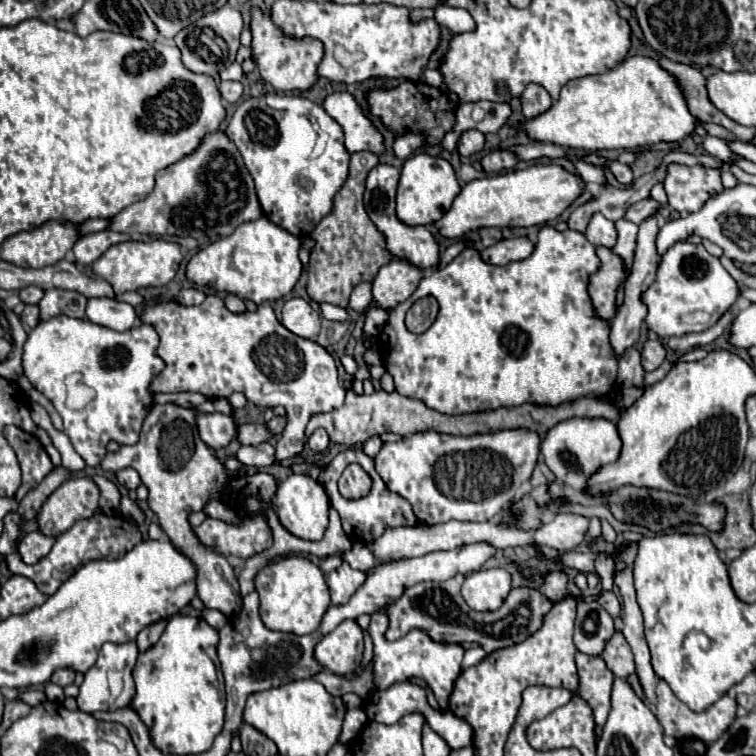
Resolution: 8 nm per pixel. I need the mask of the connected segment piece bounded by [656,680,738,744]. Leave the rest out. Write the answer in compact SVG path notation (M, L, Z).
M660 680L656 686L656 694L658 694L658 704L656 704L656 718L664 728L664 734L674 736L674 738L698 738L706 744L718 740L722 736L722 732L730 726L730 722L734 722L736 718L736 700L730 698L728 694L724 694L718 702L714 702L708 710L704 712L692 712L684 702L680 702L676 698L676 694L670 690L670 686Z

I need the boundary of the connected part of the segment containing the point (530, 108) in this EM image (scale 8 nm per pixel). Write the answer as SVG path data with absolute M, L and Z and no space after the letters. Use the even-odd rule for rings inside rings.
M530 84L522 94L522 114L526 120L536 118L552 106L552 98L542 86Z

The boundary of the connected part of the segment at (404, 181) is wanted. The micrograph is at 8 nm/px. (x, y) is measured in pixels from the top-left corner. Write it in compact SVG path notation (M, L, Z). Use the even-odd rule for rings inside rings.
M426 152L412 154L400 174L400 186L396 194L396 216L408 226L430 226L438 222L460 194L460 184L452 166L444 158L430 156Z

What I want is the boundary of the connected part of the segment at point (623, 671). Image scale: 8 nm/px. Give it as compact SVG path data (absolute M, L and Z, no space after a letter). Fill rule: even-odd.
M616 632L610 642L606 644L604 652L602 652L602 660L606 662L606 666L620 678L626 678L634 672L634 660L632 660L632 650L626 642L626 638Z

